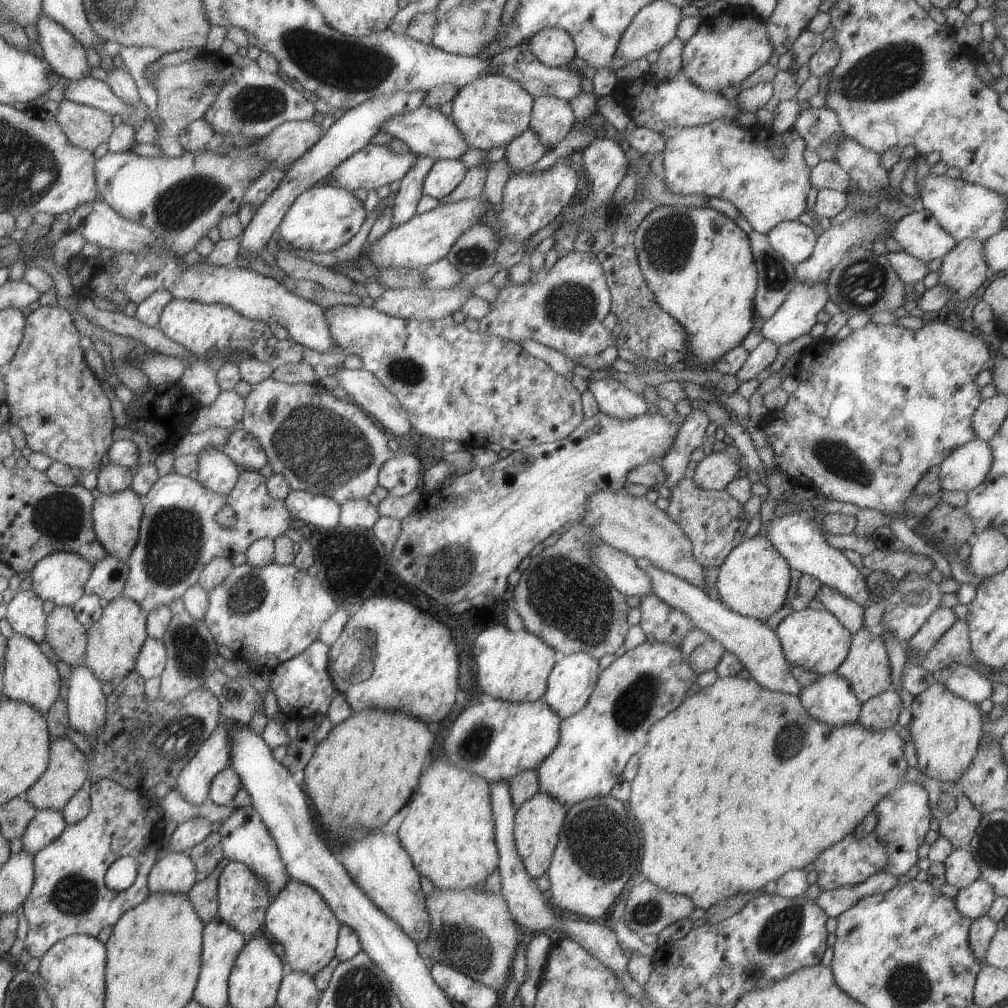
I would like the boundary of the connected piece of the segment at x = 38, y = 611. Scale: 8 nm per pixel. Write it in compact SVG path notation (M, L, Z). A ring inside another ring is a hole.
M32 589L18 591L10 600L5 616L16 634L22 634L22 636L26 636L26 638L30 638L32 642L37 642L38 644L46 640L47 614L44 612L42 603L43 600L38 598Z

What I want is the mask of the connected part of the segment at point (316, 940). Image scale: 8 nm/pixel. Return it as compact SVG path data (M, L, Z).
M291 878L284 890L269 904L264 928L274 936L274 940L282 944L285 952L284 962L289 964L294 972L316 976L335 956L342 923L317 890Z

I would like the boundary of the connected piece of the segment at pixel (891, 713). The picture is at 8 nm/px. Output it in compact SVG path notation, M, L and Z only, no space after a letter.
M894 687L870 698L861 706L859 721L866 730L876 732L898 727L898 716L903 707L902 699Z

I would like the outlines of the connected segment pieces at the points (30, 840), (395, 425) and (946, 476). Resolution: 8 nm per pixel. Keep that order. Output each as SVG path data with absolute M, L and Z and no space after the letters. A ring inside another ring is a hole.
M39 810L36 818L33 818L32 822L28 824L28 828L21 838L24 852L30 856L36 856L42 848L48 846L50 842L54 842L56 838L60 838L66 825L63 812Z
M340 368L335 374L339 386L342 386L354 402L360 405L372 418L376 418L386 430L396 436L415 435L411 430L408 412L400 406L398 398L366 369Z
M978 438L956 447L940 462L942 491L968 492L984 480L994 459L988 441Z

